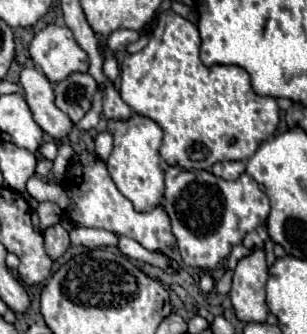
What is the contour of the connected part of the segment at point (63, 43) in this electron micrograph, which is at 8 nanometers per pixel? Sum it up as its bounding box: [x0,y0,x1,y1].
[29,24,87,82]

